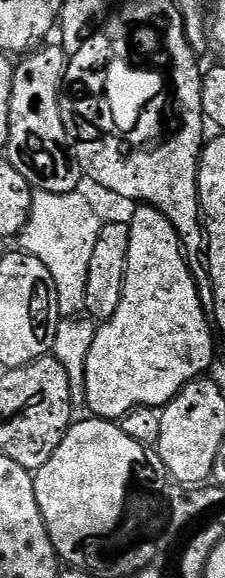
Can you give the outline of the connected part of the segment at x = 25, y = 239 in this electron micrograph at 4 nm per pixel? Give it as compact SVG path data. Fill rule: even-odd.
M80 190L66 194L33 191L30 218L18 237L19 247L50 270L56 291L56 310L64 318L79 317L84 312L86 273L90 270L94 242L98 242L102 227L102 220L96 217L91 202L82 193Z

